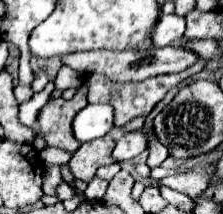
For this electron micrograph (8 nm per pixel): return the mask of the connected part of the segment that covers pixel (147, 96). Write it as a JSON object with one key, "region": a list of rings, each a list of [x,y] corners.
{"region":[[[199,60],[195,66],[179,72],[179,74],[163,74],[163,76],[153,76],[153,78],[147,78],[143,82],[113,82],[109,80],[107,76],[103,74],[89,74],[85,76],[85,84],[89,86],[89,102],[91,104],[111,104],[113,110],[115,110],[115,126],[123,126],[127,124],[129,120],[133,120],[135,116],[139,114],[149,114],[157,102],[161,102],[165,98],[165,94],[177,86],[179,82],[183,82],[185,78],[189,78],[191,74],[199,72],[201,68],[205,68],[207,60]]]}

